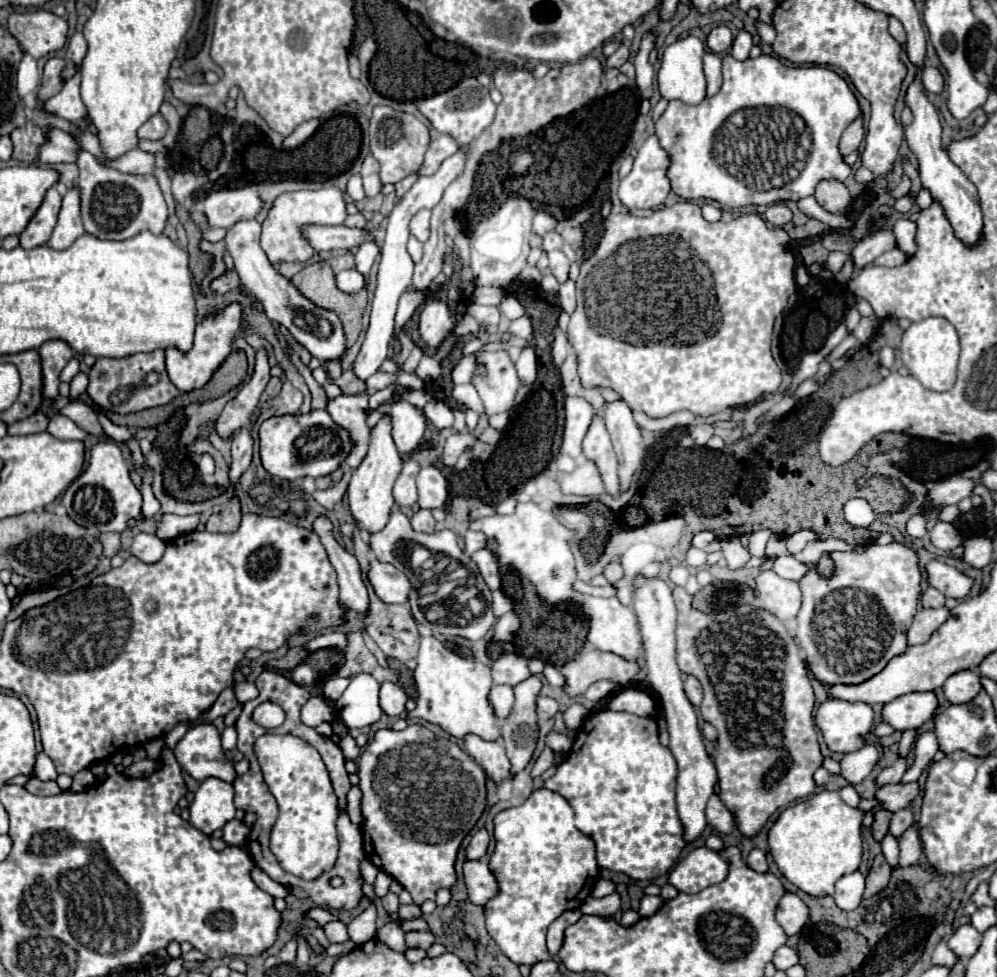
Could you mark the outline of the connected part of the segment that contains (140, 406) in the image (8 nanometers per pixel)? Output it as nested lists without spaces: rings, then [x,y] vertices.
[[[154,350],[150,354],[132,354],[126,358],[98,358],[96,364],[90,368],[88,380],[90,384],[86,392],[92,404],[116,414],[130,414],[162,406],[180,396],[180,390],[168,378],[164,350]]]

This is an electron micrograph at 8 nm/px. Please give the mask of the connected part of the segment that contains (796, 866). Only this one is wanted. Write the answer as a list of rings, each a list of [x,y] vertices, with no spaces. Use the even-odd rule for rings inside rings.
[[[822,790],[808,800],[796,802],[794,806],[788,806],[786,810],[780,812],[776,818],[774,826],[768,830],[768,846],[772,852],[772,858],[784,878],[798,886],[802,892],[810,896],[832,896],[834,894],[834,884],[840,876],[850,874],[858,870],[860,860],[862,860],[862,810],[852,808],[842,798],[838,792],[828,792]]]

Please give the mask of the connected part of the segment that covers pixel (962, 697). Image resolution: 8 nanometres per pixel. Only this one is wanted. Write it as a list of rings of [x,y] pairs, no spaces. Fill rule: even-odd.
[[[962,670],[958,674],[952,674],[944,684],[946,700],[950,704],[966,704],[972,698],[976,698],[980,690],[980,676],[974,670]]]

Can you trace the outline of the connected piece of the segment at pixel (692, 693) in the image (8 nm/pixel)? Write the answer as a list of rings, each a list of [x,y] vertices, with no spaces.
[[[688,676],[688,678],[684,680],[684,692],[686,692],[688,700],[690,700],[694,706],[700,706],[700,702],[702,702],[702,686],[700,686],[700,682],[698,682],[694,676]]]

